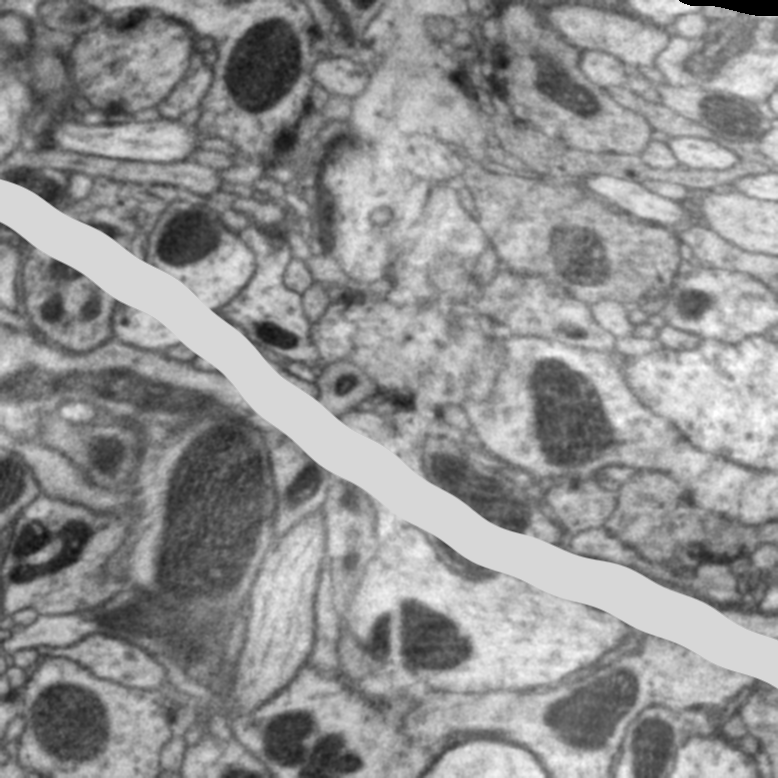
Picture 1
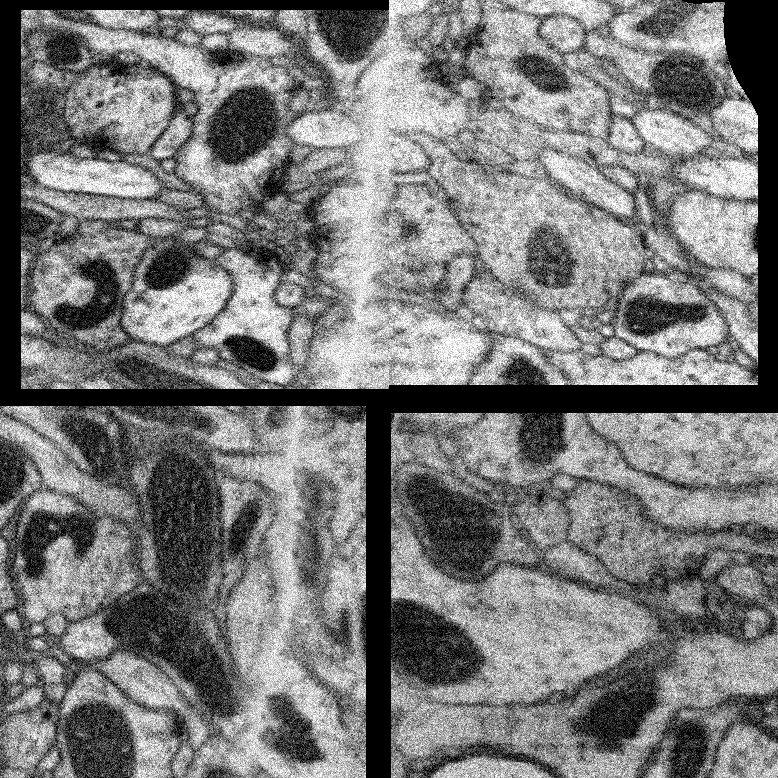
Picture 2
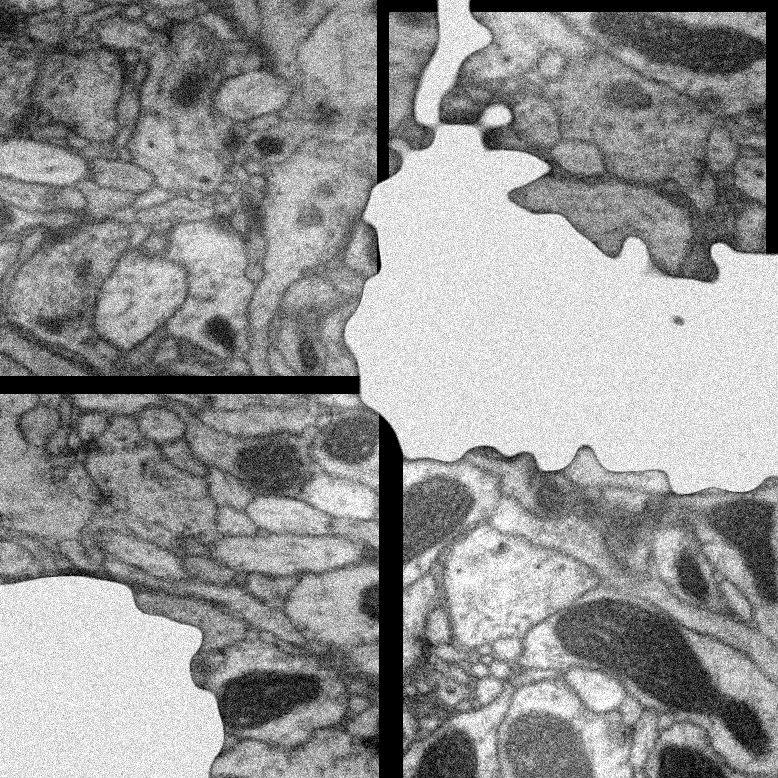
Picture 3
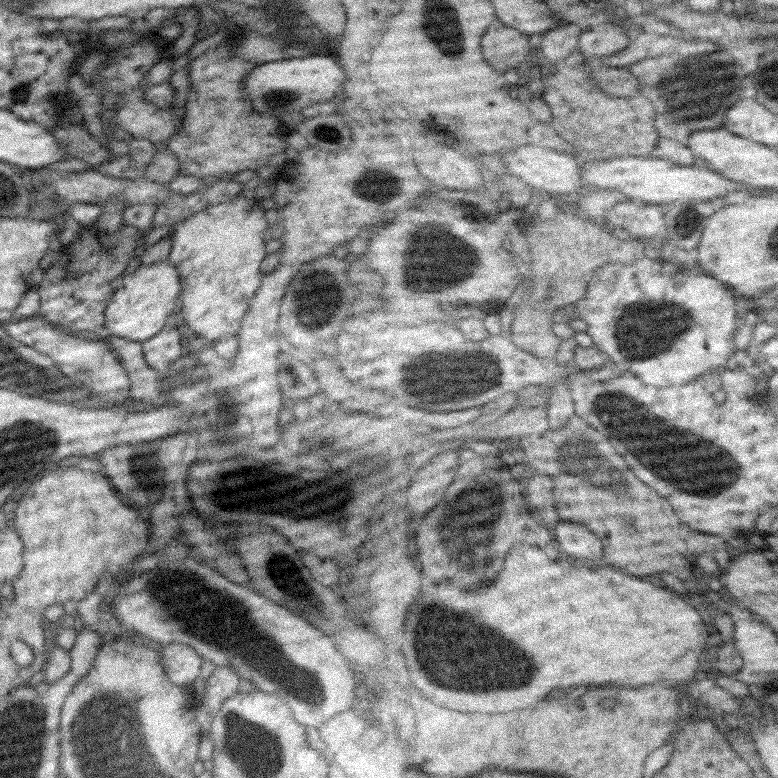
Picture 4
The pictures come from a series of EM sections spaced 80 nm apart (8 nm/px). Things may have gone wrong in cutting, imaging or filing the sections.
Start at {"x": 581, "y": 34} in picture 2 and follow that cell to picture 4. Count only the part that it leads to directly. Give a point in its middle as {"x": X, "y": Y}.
{"x": 599, "y": 40}

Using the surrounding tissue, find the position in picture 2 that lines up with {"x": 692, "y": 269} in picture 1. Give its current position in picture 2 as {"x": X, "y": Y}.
{"x": 654, "y": 278}

